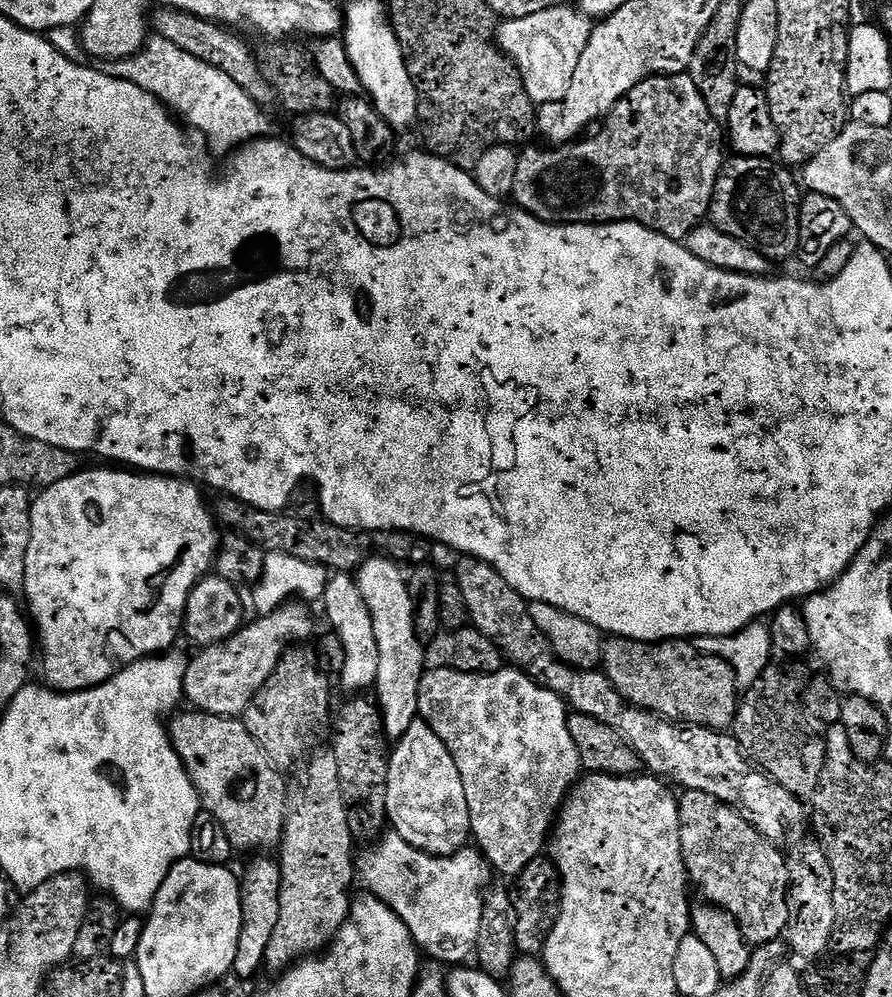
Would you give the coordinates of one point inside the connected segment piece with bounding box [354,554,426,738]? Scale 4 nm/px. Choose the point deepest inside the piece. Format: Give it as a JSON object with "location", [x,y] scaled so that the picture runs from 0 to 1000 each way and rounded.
{"location":[430,588]}

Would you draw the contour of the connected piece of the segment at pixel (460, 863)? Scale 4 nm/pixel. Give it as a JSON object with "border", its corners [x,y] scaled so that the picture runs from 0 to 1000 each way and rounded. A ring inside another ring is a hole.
{"border":[[[441,834],[427,838],[422,846],[426,847],[419,848],[401,863],[401,879],[413,886],[411,894],[433,909],[437,909],[437,913],[442,913],[451,921],[451,925],[466,942],[467,951],[476,960],[499,969],[519,968],[524,964],[520,962],[530,958],[538,940],[545,892],[548,890],[549,868],[543,862],[541,855],[537,850],[521,849],[508,859],[483,859],[480,855],[460,849]]]}

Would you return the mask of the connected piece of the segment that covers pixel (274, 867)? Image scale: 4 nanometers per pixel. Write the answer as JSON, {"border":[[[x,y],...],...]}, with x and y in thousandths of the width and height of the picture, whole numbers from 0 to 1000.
{"border":[[[287,857],[274,871],[274,879],[269,883],[269,900],[271,901],[271,937],[267,937],[267,957],[262,961],[260,975],[270,983],[281,984],[281,979],[290,971],[297,970],[298,949],[303,949],[303,941],[307,941],[307,933],[312,930],[314,916],[314,886],[316,877],[314,868],[300,857]]]}

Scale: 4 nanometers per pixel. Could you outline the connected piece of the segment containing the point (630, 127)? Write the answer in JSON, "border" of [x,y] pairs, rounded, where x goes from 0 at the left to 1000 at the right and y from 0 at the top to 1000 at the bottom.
{"border":[[[770,74],[730,76],[728,80],[722,80],[715,86],[711,86],[711,90],[706,90],[686,107],[685,112],[677,117],[667,132],[668,136],[660,135],[658,138],[651,138],[639,144],[610,146],[614,148],[589,147],[581,155],[581,171],[576,178],[573,200],[577,208],[613,225],[719,225],[759,243],[766,243],[774,235],[774,231],[790,224],[798,207],[800,187],[805,183],[807,171],[812,168],[814,159],[814,153],[812,153],[812,148],[814,152],[814,136],[809,131],[808,121],[802,120],[796,114],[787,94],[783,94],[783,86],[778,86],[778,82]]]}

